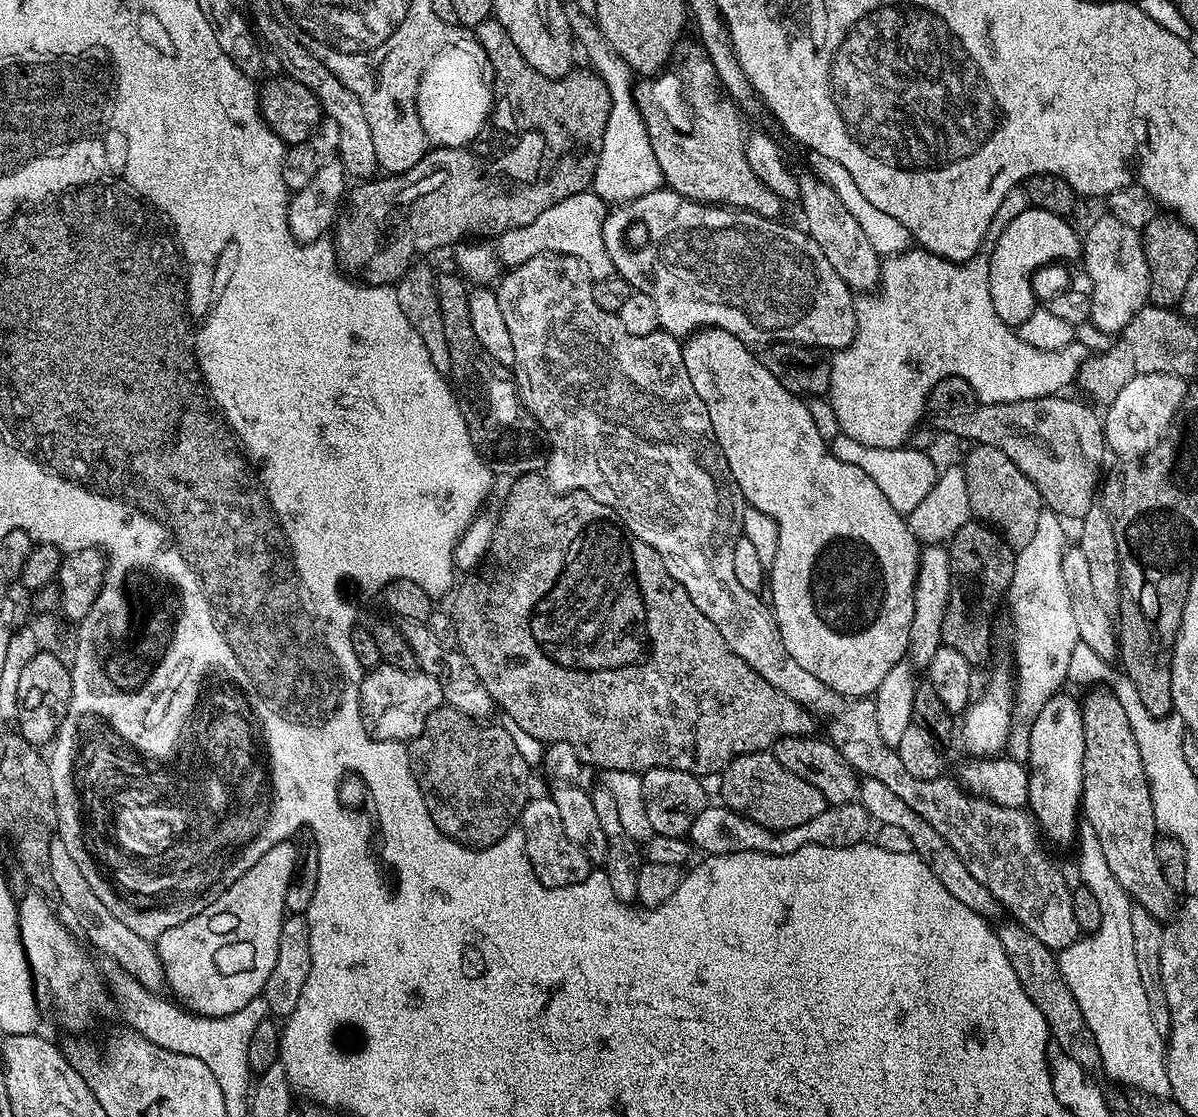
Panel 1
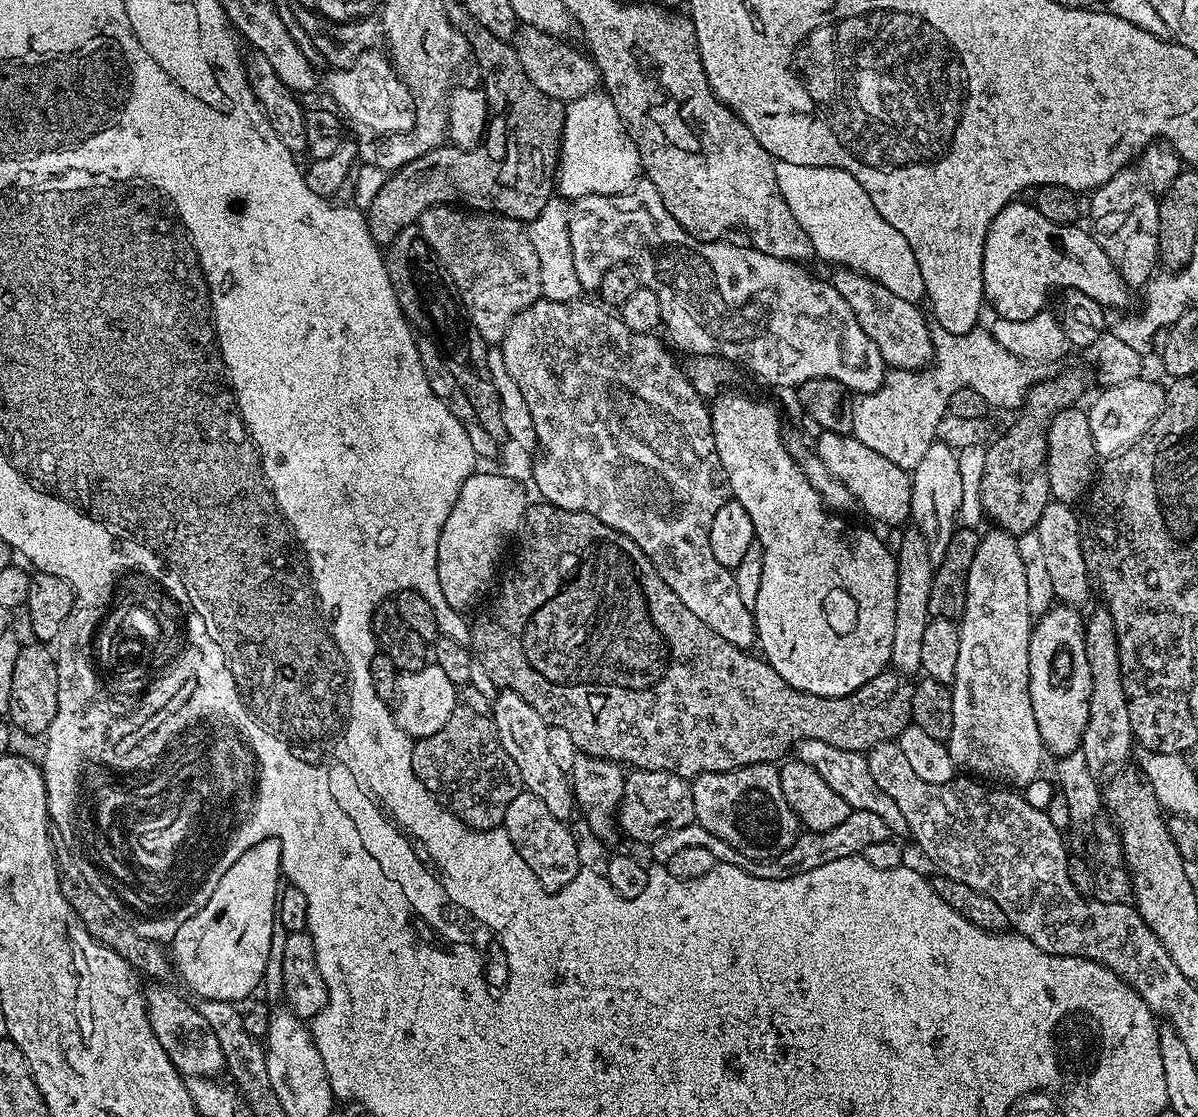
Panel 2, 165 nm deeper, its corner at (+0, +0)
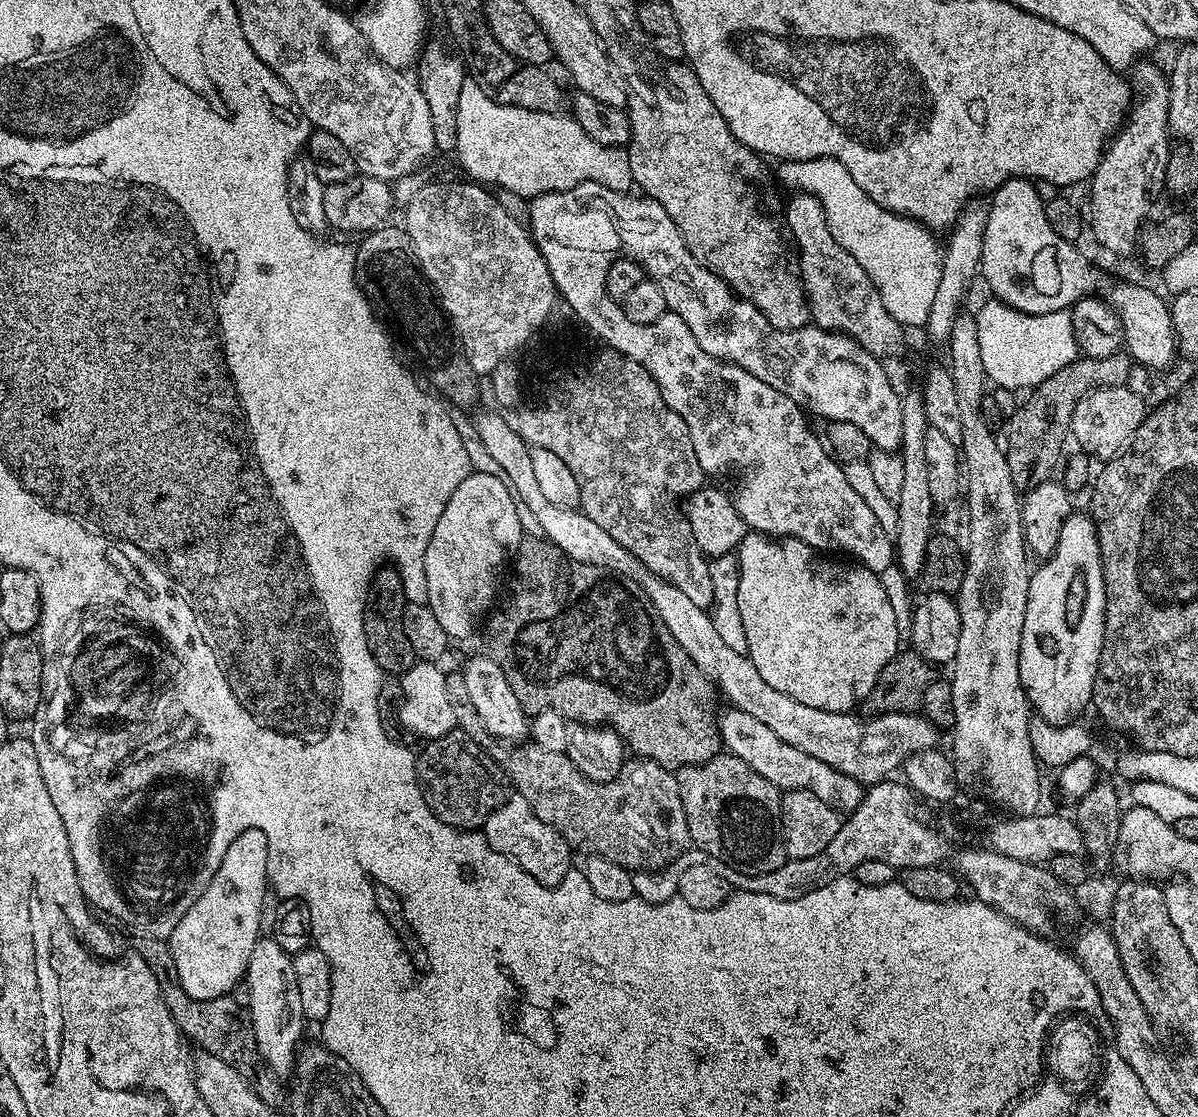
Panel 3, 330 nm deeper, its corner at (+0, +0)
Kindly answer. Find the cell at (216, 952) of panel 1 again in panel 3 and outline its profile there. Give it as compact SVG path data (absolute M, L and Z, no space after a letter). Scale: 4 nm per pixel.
M251 828L230 842L222 866L167 937L180 985L190 998L209 1000L229 995L245 979L250 954L262 936L260 915L264 912L264 895L269 892L268 839L262 830Z

